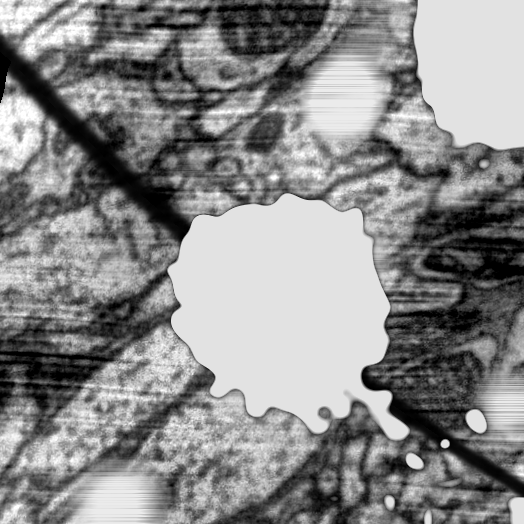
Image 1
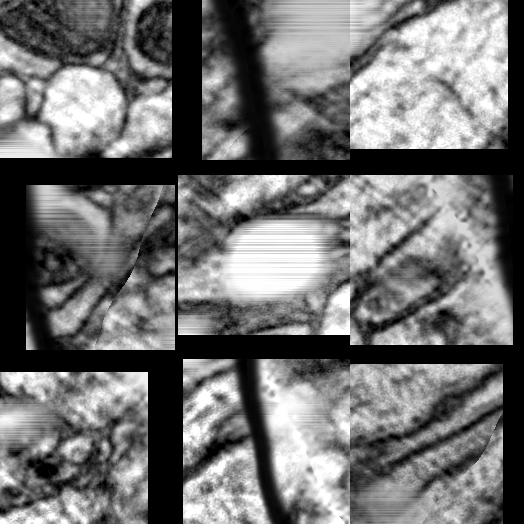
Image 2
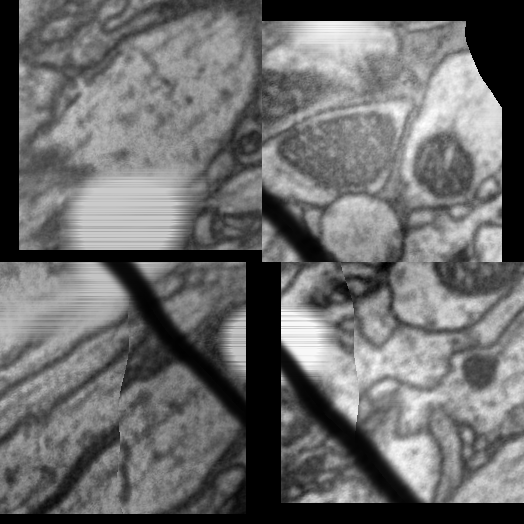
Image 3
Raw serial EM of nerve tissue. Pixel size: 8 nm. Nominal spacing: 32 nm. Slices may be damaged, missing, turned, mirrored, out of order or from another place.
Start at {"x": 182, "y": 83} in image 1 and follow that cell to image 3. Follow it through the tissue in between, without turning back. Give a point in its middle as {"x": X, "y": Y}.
{"x": 373, "y": 309}

